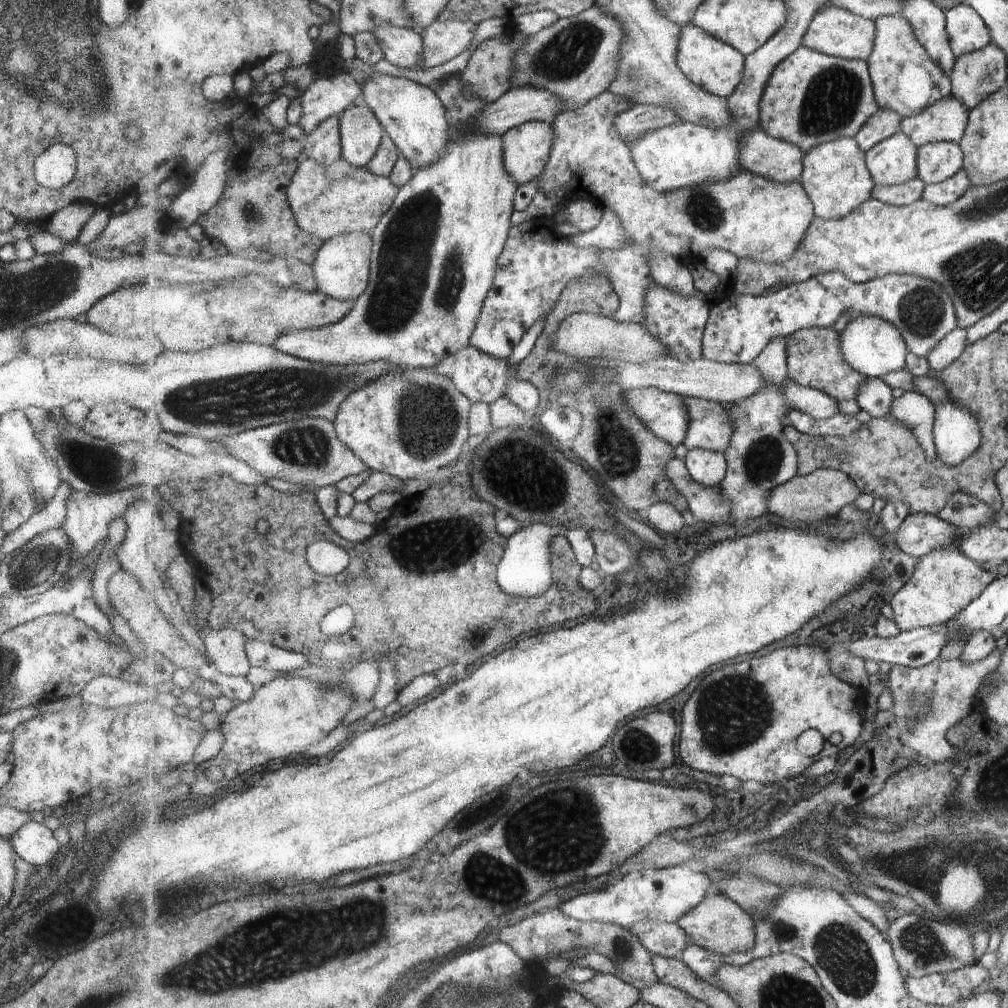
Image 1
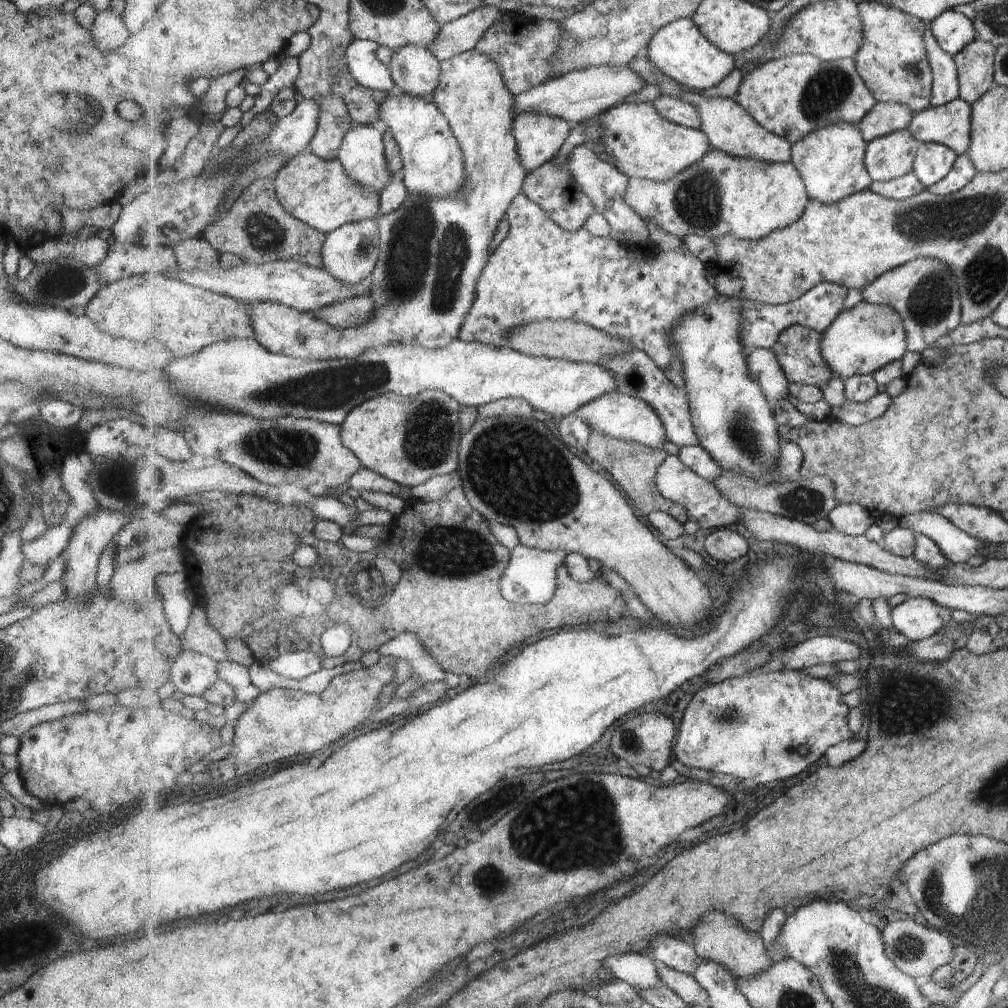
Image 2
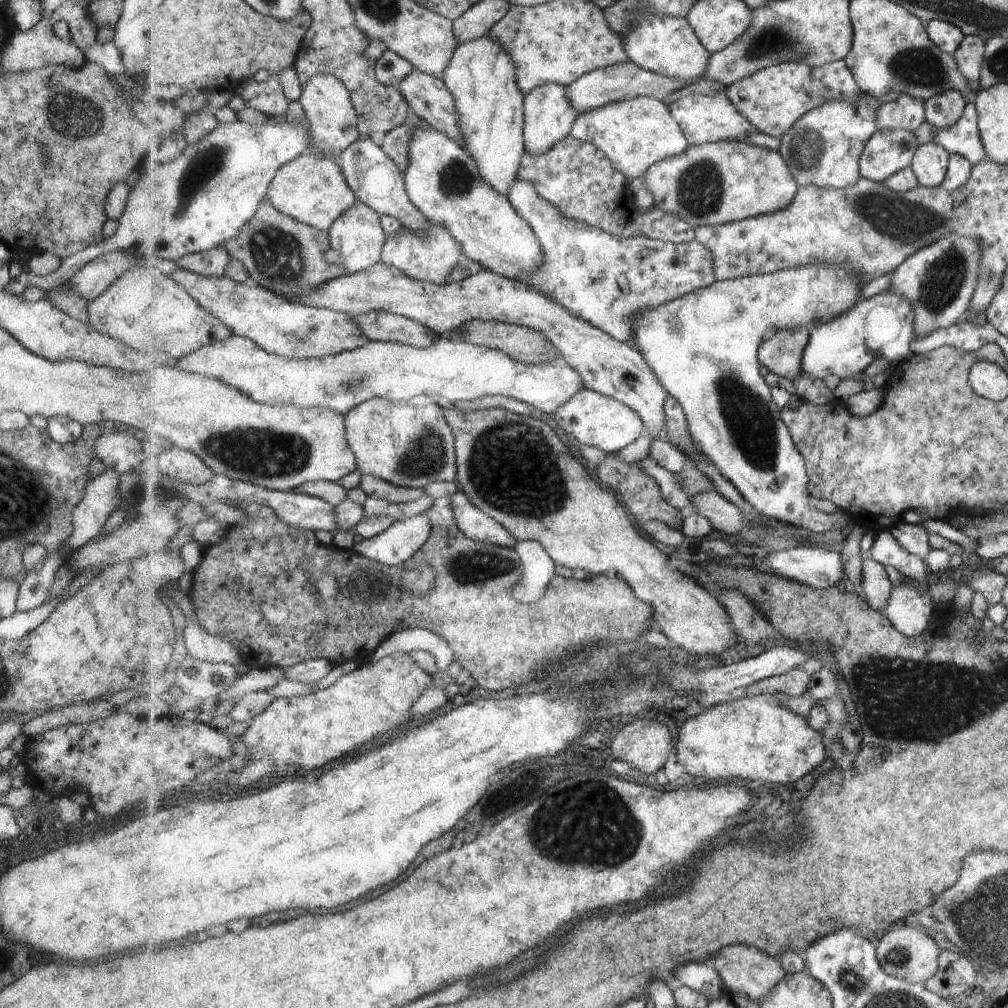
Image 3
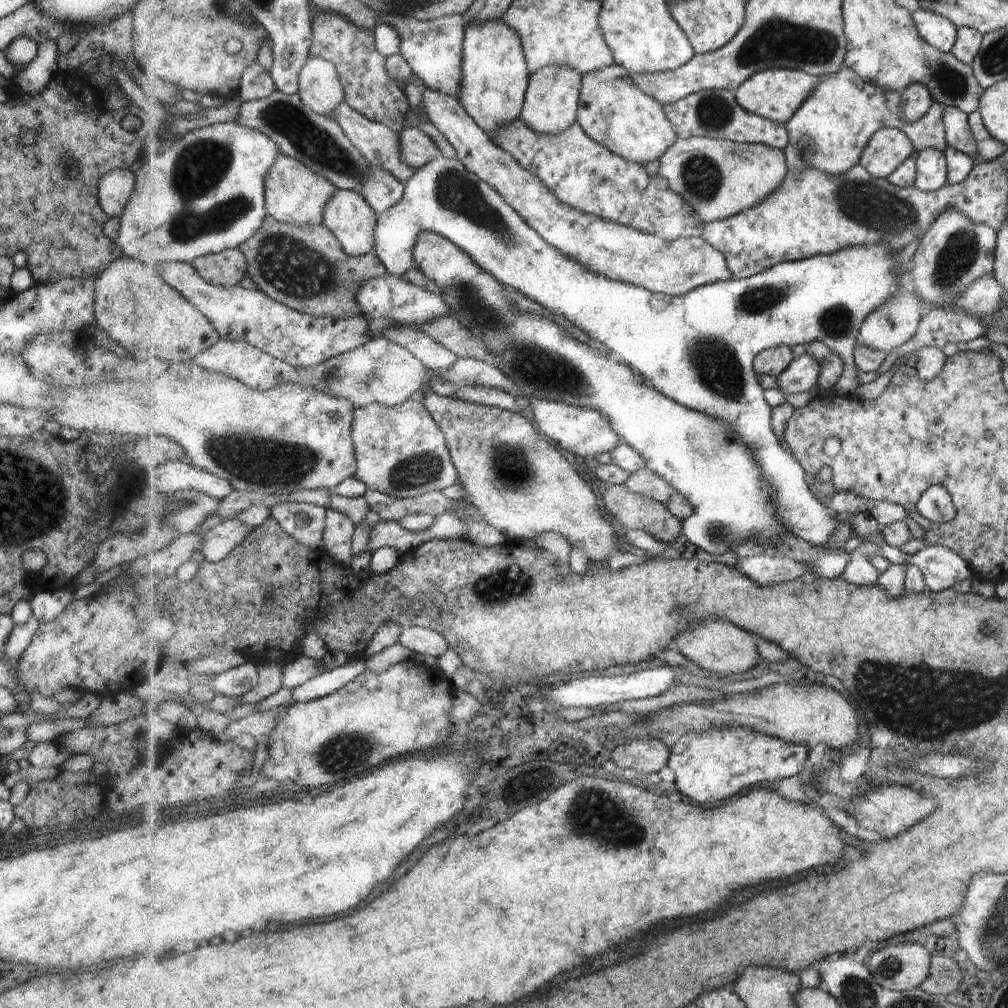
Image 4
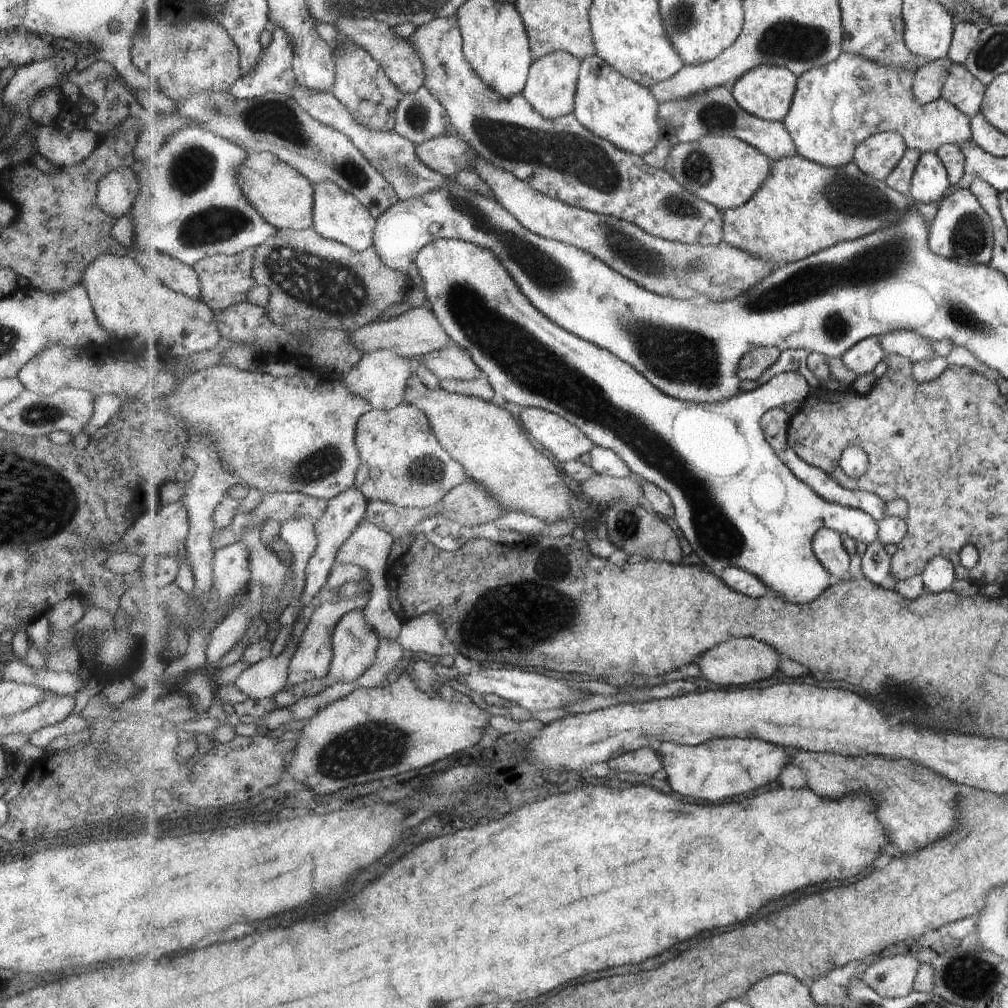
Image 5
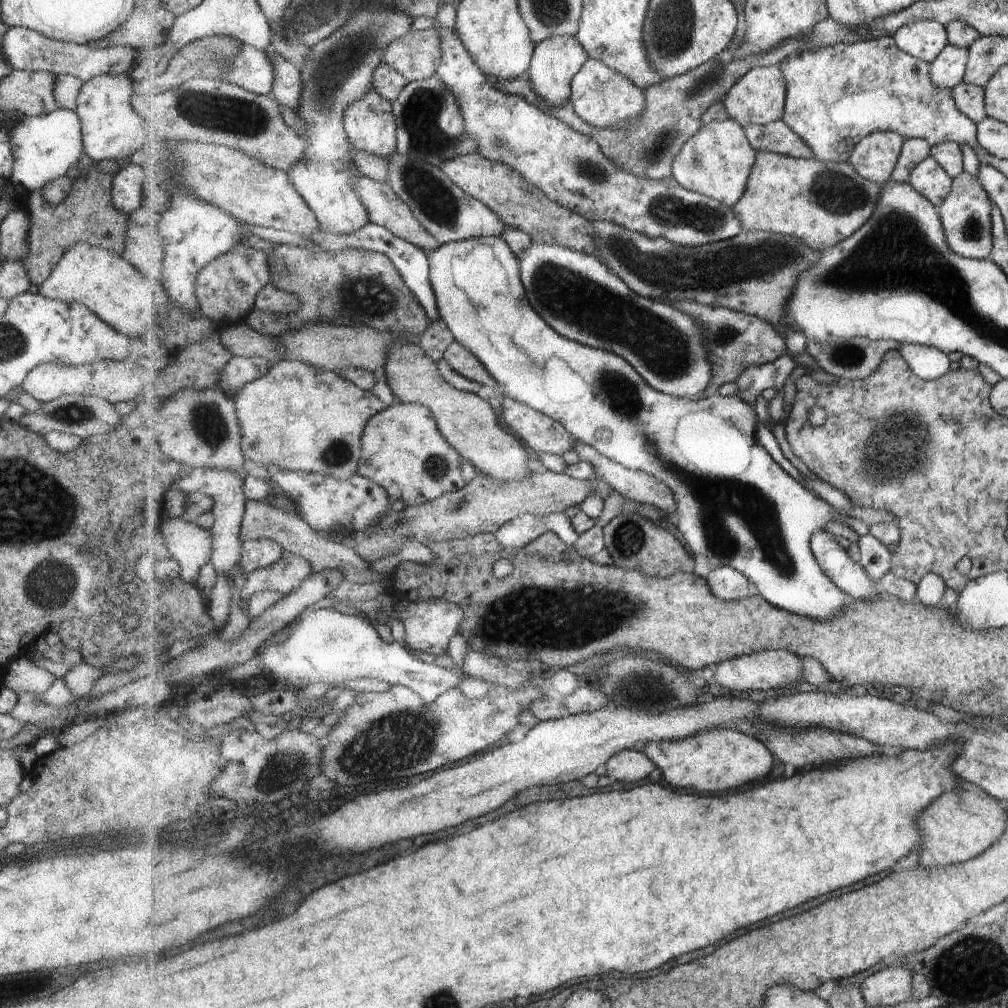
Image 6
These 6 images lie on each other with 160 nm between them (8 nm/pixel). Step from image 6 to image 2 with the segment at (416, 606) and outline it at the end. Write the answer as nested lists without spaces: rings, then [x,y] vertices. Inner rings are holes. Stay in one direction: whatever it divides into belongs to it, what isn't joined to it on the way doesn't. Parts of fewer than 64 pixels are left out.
[[[406,632],[386,642],[378,652],[382,655],[404,657],[411,670],[411,677],[420,678],[423,684],[442,681],[446,670],[429,654],[418,634]]]

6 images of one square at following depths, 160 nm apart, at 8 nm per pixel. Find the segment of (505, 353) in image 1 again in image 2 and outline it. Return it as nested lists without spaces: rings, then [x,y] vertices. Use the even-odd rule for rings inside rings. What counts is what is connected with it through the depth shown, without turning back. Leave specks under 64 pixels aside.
[[[521,193],[511,206],[508,208],[506,216],[508,220],[509,232],[506,238],[499,244],[497,250],[490,256],[488,266],[484,268],[483,275],[480,276],[479,284],[477,285],[476,302],[473,303],[471,312],[465,317],[463,327],[460,330],[459,338],[464,341],[479,341],[493,346],[505,347],[508,344],[508,336],[515,327],[524,326],[524,324],[542,321],[543,319],[558,320],[574,320],[581,321],[582,323],[593,325],[595,328],[610,333],[611,336],[620,337],[621,340],[627,340],[634,348],[649,353],[649,356],[656,360],[656,363],[664,369],[665,374],[677,388],[686,388],[686,378],[684,372],[684,362],[678,358],[679,352],[676,350],[676,345],[672,342],[672,328],[688,315],[689,311],[696,311],[699,307],[704,307],[704,304],[711,302],[719,294],[718,290],[713,286],[706,276],[706,264],[687,246],[683,250],[676,251],[661,251],[655,249],[635,249],[629,248],[625,243],[618,243],[611,237],[596,237],[592,232],[589,232],[585,227],[578,231],[571,232],[565,230],[557,221],[554,221],[545,211],[541,208],[537,201],[530,199],[525,193]]]

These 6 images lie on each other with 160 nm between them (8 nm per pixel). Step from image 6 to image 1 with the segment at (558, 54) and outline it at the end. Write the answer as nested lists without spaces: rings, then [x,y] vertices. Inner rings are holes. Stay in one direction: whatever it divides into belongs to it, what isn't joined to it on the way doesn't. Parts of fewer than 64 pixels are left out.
[[[531,121],[509,129],[503,136],[504,162],[518,186],[535,181],[545,170],[553,150],[553,125]]]

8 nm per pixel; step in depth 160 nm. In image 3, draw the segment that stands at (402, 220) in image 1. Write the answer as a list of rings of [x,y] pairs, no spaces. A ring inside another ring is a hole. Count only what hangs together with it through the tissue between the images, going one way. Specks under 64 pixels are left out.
[[[489,35],[460,44],[443,74],[456,100],[467,150],[480,165],[484,179],[506,195],[517,178],[526,151],[524,98],[512,56]],[[432,223],[430,225],[432,226],[430,234],[423,241],[416,236],[416,233],[405,228],[399,237],[395,239],[388,237],[381,261],[406,272],[406,275],[409,275],[412,279],[436,285],[446,285],[449,283],[448,278],[453,269],[463,265],[464,252],[456,239],[445,230],[445,227],[438,227]],[[179,266],[170,276],[203,308],[222,320],[233,335],[249,337],[274,355],[288,359],[322,359],[364,347],[371,341],[350,315],[303,305],[259,284],[240,283],[227,276],[206,277]]]

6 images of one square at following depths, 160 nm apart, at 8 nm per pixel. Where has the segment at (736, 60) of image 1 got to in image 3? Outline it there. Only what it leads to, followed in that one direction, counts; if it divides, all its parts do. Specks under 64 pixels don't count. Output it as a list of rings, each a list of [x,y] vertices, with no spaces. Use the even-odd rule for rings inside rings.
[[[640,12],[632,22],[630,31],[622,36],[624,49],[628,57],[637,66],[668,77],[675,77],[687,84],[692,80],[699,80],[708,70],[711,53],[700,41],[695,29],[687,17],[673,17],[659,13]]]

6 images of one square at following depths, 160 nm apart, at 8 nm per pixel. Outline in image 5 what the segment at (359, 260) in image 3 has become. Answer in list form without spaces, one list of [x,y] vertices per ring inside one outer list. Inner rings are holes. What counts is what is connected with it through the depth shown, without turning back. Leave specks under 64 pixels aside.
[[[323,181],[314,185],[314,225],[313,228],[325,238],[349,245],[356,251],[363,252],[374,246],[374,232],[377,219],[370,210],[357,200],[353,193],[347,192],[338,184]]]

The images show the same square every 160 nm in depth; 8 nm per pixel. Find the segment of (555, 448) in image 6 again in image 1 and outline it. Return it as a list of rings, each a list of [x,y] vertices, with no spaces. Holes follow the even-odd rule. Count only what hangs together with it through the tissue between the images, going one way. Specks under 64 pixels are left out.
[[[649,387],[625,391],[624,399],[655,436],[674,447],[684,444],[692,422],[688,398]]]

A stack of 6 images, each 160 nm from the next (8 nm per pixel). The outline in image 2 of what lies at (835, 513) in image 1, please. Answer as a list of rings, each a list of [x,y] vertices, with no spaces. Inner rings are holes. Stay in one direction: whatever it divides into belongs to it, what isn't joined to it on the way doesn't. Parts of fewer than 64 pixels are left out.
[[[723,472],[716,479],[710,480],[719,492],[739,507],[770,512],[790,519],[800,520],[806,525],[814,526],[818,520],[828,518],[830,512],[840,503],[837,499],[837,485],[829,477],[821,475],[806,479],[798,476],[794,480],[761,484],[745,475]]]

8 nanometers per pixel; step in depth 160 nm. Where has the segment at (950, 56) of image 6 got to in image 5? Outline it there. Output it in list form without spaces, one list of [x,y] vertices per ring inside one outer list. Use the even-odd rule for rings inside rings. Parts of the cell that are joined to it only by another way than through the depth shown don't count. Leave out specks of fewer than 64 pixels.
[[[945,56],[936,61],[929,61],[918,68],[913,90],[921,104],[936,101],[940,97],[940,90],[946,76],[944,68],[951,63],[951,60]]]

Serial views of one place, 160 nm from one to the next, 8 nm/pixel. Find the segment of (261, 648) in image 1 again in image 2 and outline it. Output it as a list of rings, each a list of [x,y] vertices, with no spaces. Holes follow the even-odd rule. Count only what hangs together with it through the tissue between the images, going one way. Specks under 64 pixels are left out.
[[[309,650],[282,654],[275,660],[265,659],[261,663],[288,679],[304,679],[325,668],[323,660]]]

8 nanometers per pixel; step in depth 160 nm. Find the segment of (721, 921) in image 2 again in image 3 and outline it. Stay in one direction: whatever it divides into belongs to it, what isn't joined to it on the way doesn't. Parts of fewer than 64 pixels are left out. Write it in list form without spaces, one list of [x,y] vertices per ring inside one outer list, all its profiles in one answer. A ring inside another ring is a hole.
[[[733,945],[724,948],[717,957],[709,959],[705,964],[713,967],[724,980],[729,991],[751,999],[757,1006],[762,1004],[766,996],[785,980],[788,972],[776,958],[766,955],[761,949],[749,945]]]

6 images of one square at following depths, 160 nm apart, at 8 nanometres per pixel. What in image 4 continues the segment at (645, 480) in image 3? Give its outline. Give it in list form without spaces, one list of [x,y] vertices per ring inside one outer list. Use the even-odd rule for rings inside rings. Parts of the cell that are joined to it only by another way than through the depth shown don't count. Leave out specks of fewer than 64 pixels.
[[[625,484],[607,485],[604,492],[604,504],[608,514],[615,520],[619,520],[626,530],[645,530],[653,534],[661,542],[675,543],[682,535],[683,522],[669,511],[669,508],[659,500],[653,500],[649,496],[641,496],[637,492],[631,492]]]

